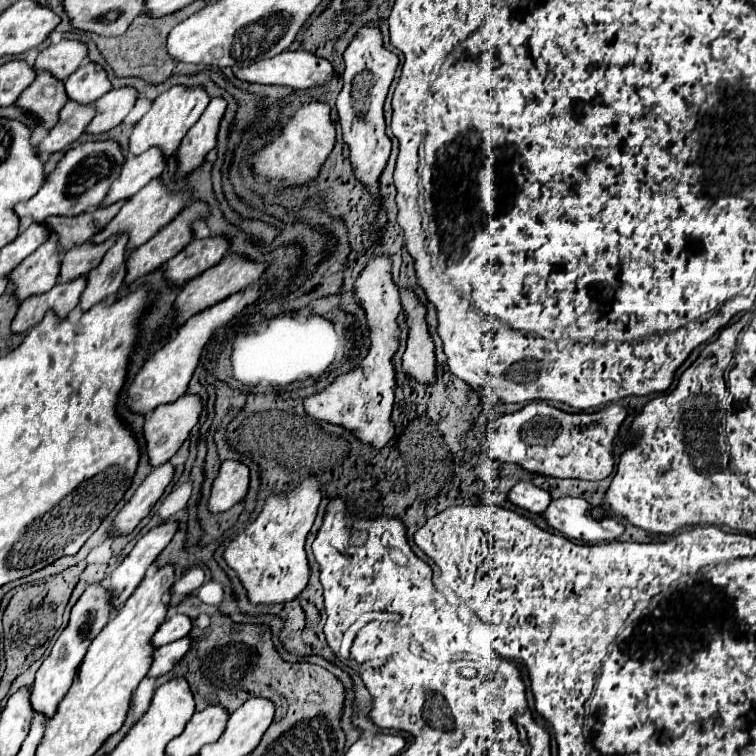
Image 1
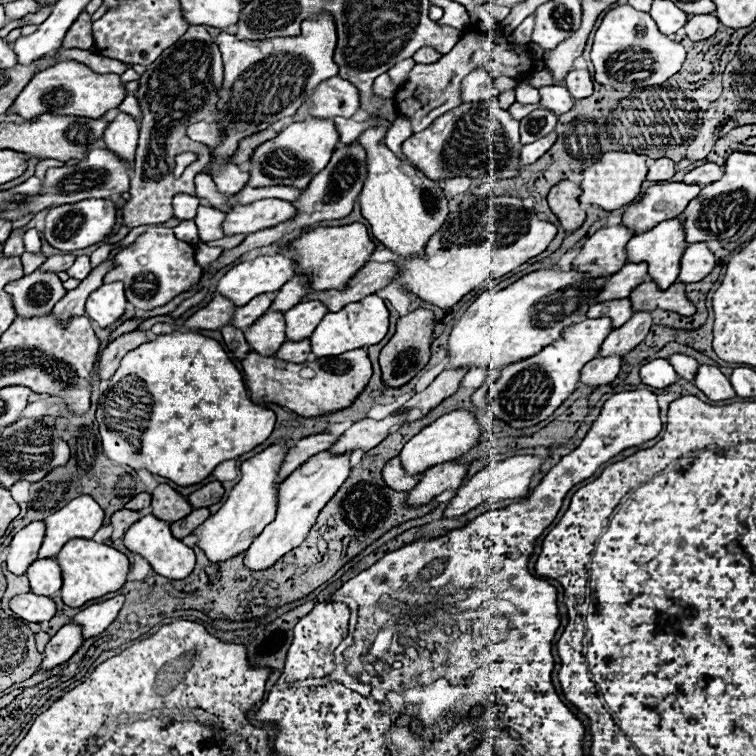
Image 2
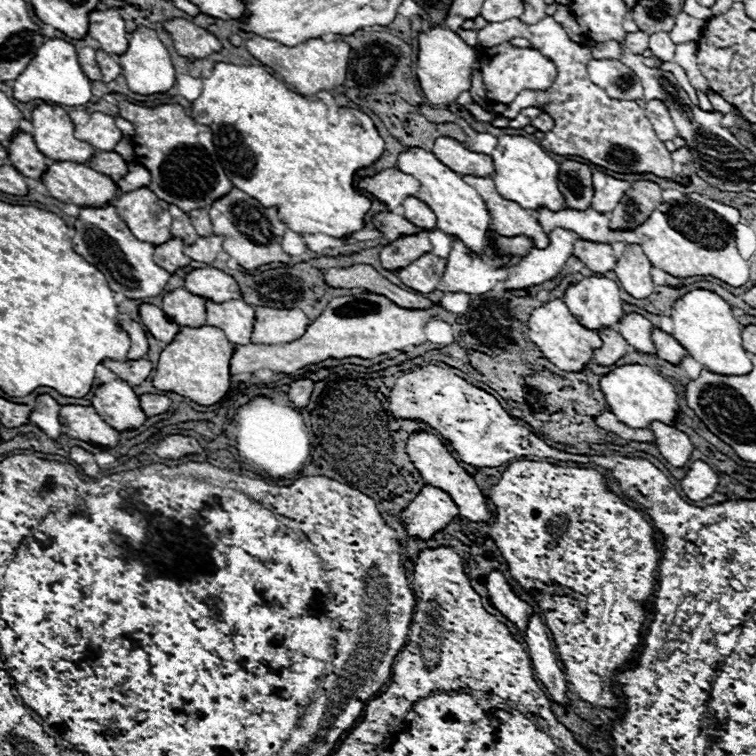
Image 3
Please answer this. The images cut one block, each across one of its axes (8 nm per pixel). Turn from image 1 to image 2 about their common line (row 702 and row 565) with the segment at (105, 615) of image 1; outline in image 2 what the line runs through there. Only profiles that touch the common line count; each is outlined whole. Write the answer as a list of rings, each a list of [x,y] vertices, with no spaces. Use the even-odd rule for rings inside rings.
[[[56,558],[36,560],[36,562],[28,568],[26,576],[28,576],[28,580],[30,580],[32,592],[36,592],[38,596],[52,596],[52,594],[58,592],[60,586],[62,586],[60,566],[58,566]]]

